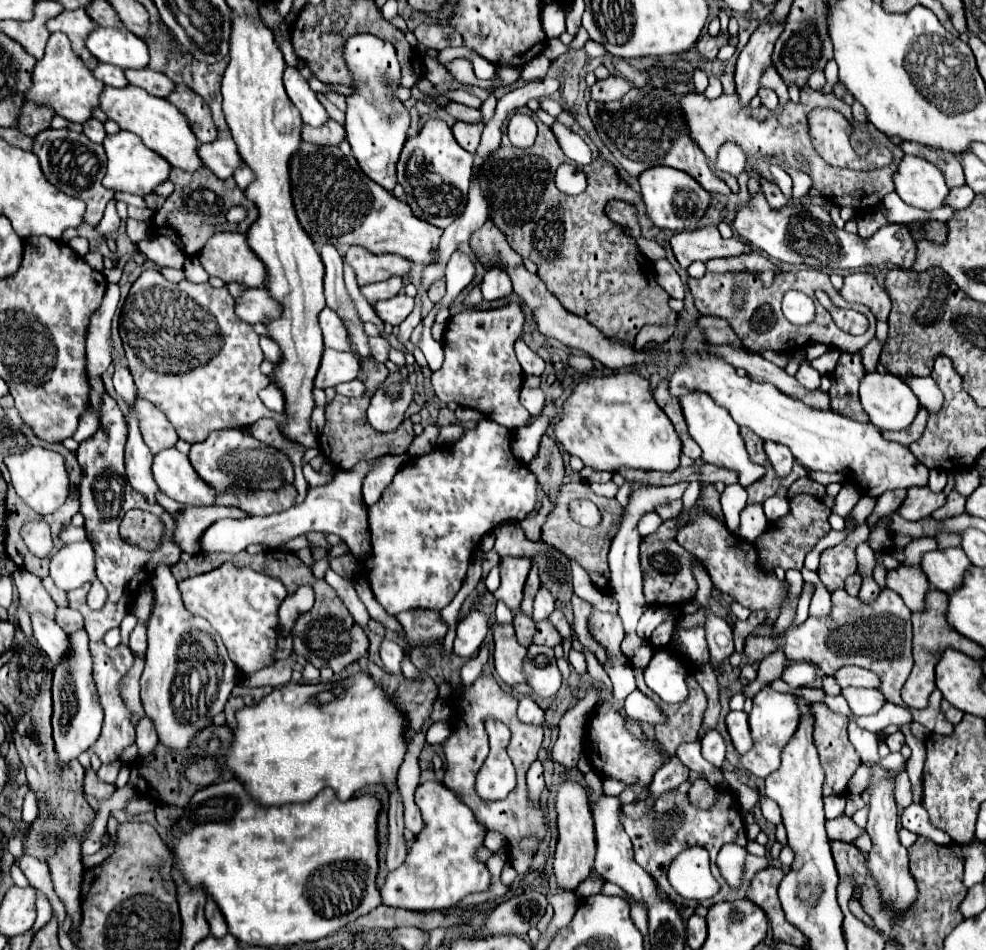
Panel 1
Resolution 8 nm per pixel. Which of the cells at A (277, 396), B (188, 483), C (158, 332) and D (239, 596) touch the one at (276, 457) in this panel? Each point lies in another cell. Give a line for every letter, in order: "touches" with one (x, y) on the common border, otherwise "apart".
A: apart
B: touches (199, 475)
C: touches (216, 430)
D: apart

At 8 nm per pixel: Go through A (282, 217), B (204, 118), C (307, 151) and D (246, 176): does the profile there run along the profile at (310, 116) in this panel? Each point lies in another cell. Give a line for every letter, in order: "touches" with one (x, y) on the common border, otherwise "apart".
A: touches (289, 97)
B: apart
C: apart
D: apart

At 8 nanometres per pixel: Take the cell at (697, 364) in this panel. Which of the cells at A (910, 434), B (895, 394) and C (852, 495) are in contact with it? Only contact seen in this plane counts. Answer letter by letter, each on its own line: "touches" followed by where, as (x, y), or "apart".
A: touches (892, 440)
B: touches (875, 425)
C: touches (855, 486)

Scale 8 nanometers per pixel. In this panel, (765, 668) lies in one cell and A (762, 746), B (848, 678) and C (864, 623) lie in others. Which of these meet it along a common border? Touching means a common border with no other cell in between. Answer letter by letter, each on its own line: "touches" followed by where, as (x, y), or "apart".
A: touches (760, 689)
B: apart
C: touches (773, 653)

